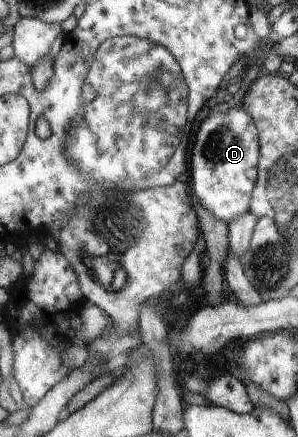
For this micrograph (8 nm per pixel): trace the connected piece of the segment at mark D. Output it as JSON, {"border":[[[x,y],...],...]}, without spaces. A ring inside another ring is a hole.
{"border":[[[235,107],[228,113],[210,113],[202,122],[192,149],[189,180],[193,195],[228,225],[236,216],[249,210],[259,155],[258,133],[247,110]]]}

